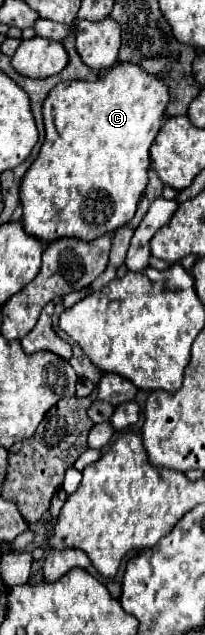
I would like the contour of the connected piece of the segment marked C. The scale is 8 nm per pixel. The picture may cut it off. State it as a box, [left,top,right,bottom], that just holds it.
[19,63,167,243]

